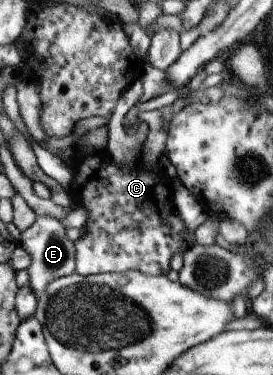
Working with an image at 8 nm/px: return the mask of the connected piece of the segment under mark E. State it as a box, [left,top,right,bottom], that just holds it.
[20,216,77,295]

